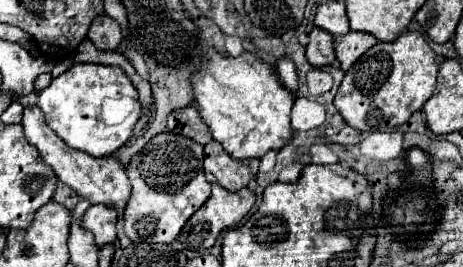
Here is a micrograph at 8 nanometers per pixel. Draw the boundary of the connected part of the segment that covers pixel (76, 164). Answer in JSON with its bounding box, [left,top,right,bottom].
[24,106,130,220]

